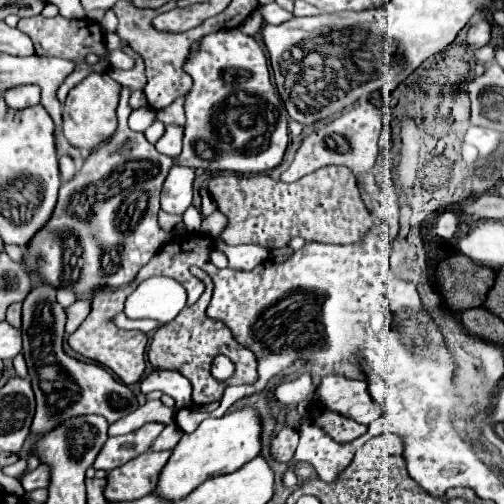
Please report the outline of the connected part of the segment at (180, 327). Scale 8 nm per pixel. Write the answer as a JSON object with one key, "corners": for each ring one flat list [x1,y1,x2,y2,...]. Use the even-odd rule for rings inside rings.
{"corners":[[192,267,190,270,194,276,198,276,204,284,206,284,206,290,204,294,198,298,196,304,188,306,188,308,194,308,194,310,188,310,184,308,184,312,168,322,168,324,162,324,154,336,152,336,152,342,150,342,150,350,148,350,148,358,152,362,152,366,158,366,158,368,172,368,172,370,180,370,192,384,194,392,192,392,192,400,196,404,210,404,214,400,220,400,222,398,222,392,226,388,226,384,220,384,212,378,210,374,210,366,212,366,212,360,216,354,226,354,232,358,232,362,236,364,236,378,238,378,238,384,252,384,256,382,258,374,256,374,256,356,246,348,246,346,240,346,232,332,228,330,228,326,224,326,220,320,214,320,214,318,208,318,206,316,206,308,208,308,208,302,212,298,213,282,212,279,200,268]]}

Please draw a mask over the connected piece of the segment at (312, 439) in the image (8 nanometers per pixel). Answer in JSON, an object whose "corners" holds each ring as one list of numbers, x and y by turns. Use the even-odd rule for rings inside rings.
{"corners":[[310,420,302,422,300,444,296,448,292,464,283,476,283,484,287,487,298,484,294,468,300,462,312,464,316,468,320,480,332,482,332,478,336,478,338,472,342,472,352,462,358,448,368,439,369,435,365,433,360,438,356,438,354,442,338,444,326,432,322,432,318,426,312,426]]}

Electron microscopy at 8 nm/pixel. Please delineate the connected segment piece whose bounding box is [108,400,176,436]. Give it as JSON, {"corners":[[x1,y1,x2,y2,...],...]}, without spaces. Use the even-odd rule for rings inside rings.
{"corners":[[150,400,144,406,140,406,138,410,134,410,132,414,110,424,108,434,110,436,128,434,128,432,132,432,132,430,136,430,148,422,160,422,160,424,168,426,174,422,174,414,176,414,176,408,166,408,160,400]]}

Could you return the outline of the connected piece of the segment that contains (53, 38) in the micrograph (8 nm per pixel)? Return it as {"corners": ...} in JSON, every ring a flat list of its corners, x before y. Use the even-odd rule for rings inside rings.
{"corners":[[60,14,54,16,54,18,44,18,44,16,32,16,29,18,22,18,17,24,18,30,22,30,24,34,30,36,30,40,34,42,34,48,36,48,36,54,38,56,56,56,56,58,68,58,68,60,76,60,78,66,76,66,76,72,70,74,70,78,64,80,64,84,58,88,58,100,64,102,66,94,70,88,74,88,86,74,90,72,96,72,96,70,106,70,104,62,100,62,98,66,88,66,84,64,84,56,94,52,94,54,104,54,104,42,102,42,102,36,100,36,100,26,94,22,94,20,66,20,62,18]]}

